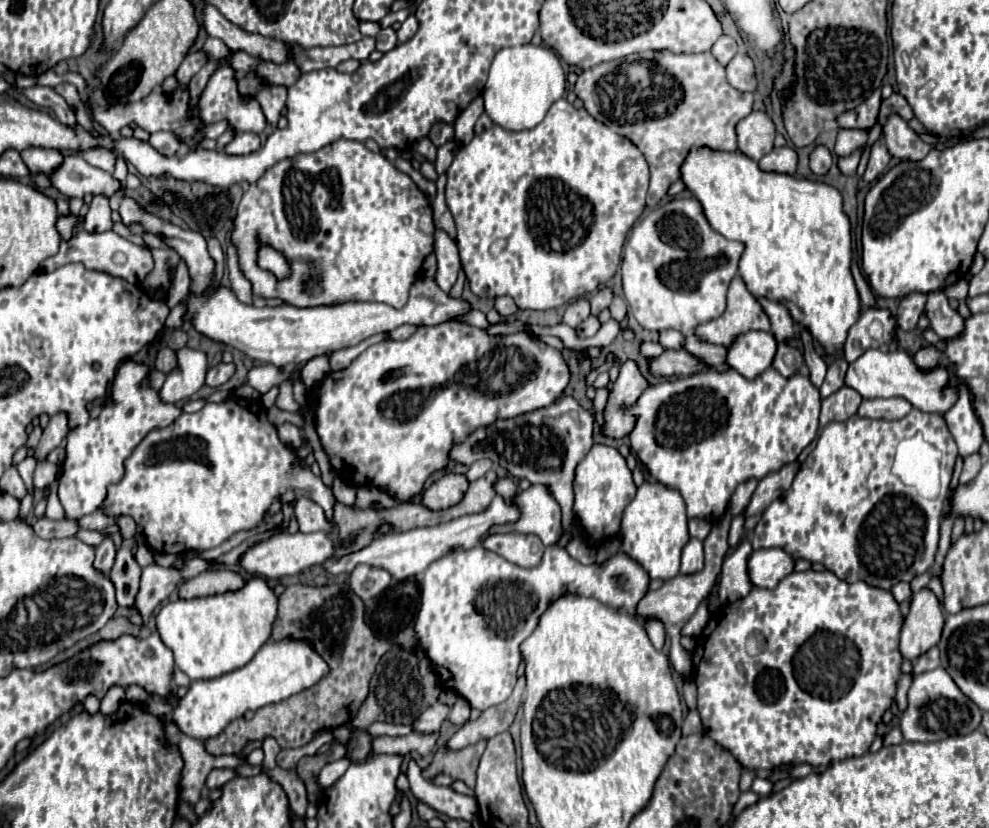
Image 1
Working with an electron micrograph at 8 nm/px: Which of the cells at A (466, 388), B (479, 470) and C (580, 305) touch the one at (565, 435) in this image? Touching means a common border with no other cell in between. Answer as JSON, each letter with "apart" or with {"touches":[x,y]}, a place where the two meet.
{"A":{"touches":[496,421]},"B":{"touches":[481,458]},"C":"apart"}

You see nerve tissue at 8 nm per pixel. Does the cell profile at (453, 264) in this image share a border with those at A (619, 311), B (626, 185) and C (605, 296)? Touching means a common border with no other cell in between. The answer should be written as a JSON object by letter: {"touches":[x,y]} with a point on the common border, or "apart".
{"A":"apart","B":{"touches":[458,253]},"C":"apart"}

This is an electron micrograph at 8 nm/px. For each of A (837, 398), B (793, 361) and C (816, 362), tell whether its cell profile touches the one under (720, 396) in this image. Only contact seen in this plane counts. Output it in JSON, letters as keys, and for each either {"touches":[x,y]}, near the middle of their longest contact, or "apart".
{"A":{"touches":[819,414]},"B":{"touches":[784,375]},"C":{"touches":[811,382]}}

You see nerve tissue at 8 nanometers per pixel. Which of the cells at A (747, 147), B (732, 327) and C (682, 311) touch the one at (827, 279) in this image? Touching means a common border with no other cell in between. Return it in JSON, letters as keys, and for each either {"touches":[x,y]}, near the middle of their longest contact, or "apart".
{"A":{"touches":[747,156]},"B":{"touches":[745,285]},"C":{"touches":[718,231]}}

